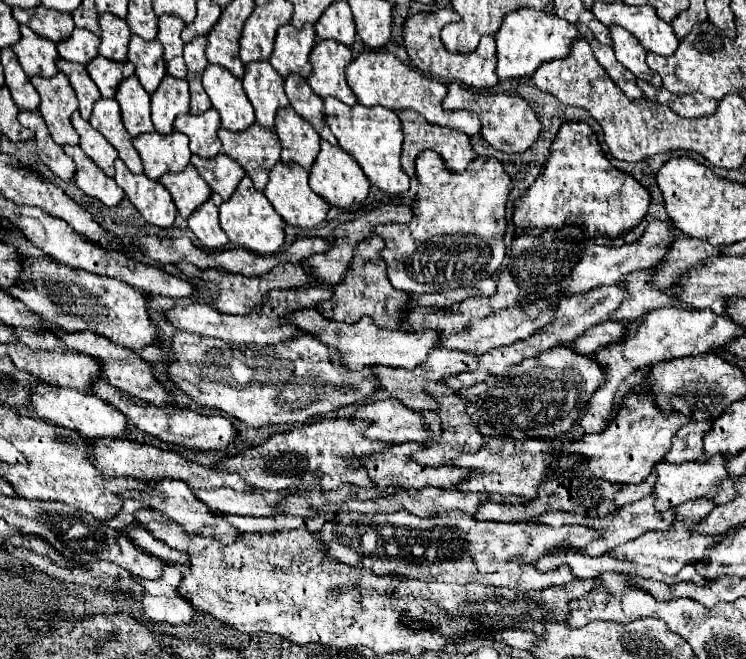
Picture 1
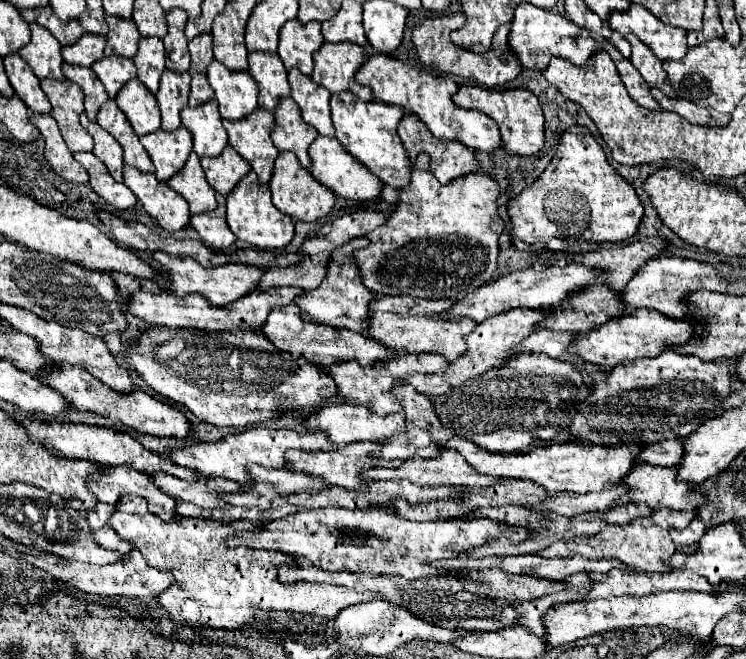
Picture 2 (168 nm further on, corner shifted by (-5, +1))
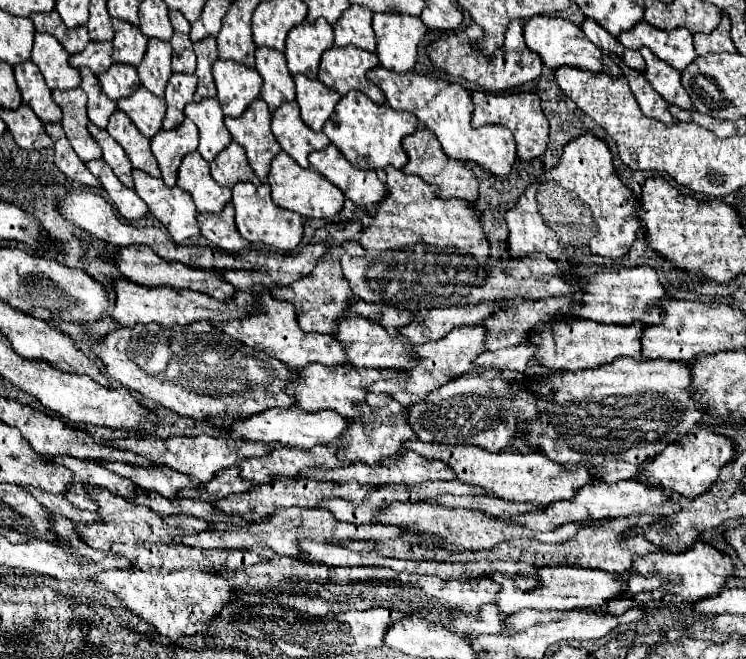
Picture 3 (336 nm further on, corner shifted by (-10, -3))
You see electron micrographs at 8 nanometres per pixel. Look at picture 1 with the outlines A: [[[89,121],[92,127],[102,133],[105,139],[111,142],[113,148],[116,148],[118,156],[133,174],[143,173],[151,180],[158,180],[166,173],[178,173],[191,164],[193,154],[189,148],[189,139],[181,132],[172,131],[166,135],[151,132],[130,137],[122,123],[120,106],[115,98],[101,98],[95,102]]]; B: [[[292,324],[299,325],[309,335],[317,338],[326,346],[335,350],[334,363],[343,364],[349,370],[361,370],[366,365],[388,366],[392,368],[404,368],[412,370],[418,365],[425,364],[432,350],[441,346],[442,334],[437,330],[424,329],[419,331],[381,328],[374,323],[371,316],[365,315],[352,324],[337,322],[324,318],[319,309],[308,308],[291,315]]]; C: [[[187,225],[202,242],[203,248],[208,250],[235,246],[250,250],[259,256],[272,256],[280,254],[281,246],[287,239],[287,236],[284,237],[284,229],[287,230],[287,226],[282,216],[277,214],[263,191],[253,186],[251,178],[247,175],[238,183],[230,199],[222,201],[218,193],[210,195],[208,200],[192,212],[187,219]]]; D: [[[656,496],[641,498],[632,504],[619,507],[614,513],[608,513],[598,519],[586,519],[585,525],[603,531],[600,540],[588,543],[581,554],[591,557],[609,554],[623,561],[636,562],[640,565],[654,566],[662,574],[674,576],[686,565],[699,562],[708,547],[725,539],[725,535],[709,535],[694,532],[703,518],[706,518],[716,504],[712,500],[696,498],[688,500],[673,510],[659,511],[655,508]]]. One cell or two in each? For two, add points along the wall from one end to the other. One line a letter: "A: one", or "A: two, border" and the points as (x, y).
A: two, border (133, 137), (132, 145), (140, 158), (143, 172)
B: one
C: two, border (222, 201), (218, 207), (218, 222), (230, 245)
D: two, border (673, 510), (675, 519), (666, 529), (648, 530), (612, 548), (609, 553)

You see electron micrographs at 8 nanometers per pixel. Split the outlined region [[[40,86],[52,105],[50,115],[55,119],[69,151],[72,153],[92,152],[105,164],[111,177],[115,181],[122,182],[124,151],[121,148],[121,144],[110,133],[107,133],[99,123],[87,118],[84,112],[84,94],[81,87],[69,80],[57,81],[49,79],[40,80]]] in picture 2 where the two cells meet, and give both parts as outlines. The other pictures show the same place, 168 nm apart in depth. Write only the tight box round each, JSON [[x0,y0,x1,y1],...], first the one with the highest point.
[[40,79,93,152],[80,112,124,181]]

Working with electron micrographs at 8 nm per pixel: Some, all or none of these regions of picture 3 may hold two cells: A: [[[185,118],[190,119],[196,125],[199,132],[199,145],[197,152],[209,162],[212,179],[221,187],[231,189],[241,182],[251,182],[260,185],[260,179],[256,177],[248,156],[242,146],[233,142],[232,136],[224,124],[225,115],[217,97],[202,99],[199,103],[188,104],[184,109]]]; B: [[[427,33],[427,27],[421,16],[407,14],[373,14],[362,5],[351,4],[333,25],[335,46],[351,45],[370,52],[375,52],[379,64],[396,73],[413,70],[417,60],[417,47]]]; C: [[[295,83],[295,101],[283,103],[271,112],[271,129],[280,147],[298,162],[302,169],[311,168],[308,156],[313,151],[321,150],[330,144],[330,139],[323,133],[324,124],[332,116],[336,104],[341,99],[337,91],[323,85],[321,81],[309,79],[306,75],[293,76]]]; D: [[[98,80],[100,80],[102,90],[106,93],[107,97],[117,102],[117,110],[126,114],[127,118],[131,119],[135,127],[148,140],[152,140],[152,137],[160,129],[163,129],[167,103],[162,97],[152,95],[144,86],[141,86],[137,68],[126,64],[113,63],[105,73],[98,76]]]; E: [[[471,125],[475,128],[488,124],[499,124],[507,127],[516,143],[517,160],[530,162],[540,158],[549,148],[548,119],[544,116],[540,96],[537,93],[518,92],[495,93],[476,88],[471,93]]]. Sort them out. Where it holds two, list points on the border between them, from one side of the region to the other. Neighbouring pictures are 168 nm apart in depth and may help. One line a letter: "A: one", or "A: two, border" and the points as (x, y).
A: two, border (232, 142), (220, 152), (209, 162)
B: two, border (373, 14), (371, 17), (371, 29), (376, 41), (375, 51)
C: two, border (294, 102), (299, 108), (301, 120), (313, 130), (322, 132)
D: two, border (141, 86), (131, 94), (121, 97), (117, 102)
E: one

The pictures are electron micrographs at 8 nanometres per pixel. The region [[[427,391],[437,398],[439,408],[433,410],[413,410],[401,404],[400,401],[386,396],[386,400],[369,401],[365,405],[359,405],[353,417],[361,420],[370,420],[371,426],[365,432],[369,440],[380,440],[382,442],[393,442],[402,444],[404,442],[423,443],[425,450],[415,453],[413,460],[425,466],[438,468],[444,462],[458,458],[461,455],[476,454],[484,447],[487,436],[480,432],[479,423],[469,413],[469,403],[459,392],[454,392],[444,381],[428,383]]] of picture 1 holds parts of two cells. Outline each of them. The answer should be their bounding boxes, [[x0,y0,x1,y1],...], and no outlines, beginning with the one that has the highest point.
[[413,381,487,468],[353,396,444,444]]

